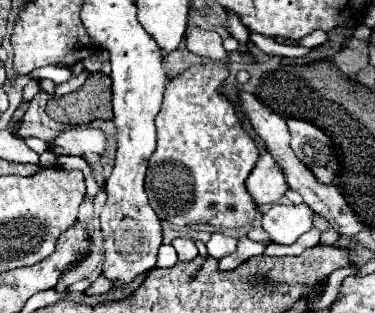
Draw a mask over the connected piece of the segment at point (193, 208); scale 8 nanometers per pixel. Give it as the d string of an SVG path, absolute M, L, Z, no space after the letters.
M206 63L192 65L182 75L170 79L164 89L164 101L156 117L158 147L150 157L146 173L146 195L150 207L156 211L158 219L164 219L172 225L194 225L208 223L214 227L246 227L256 219L258 205L246 191L246 179L258 161L258 147L254 139L244 131L240 117L236 115L234 105L222 93L222 85L230 75L224 63Z

